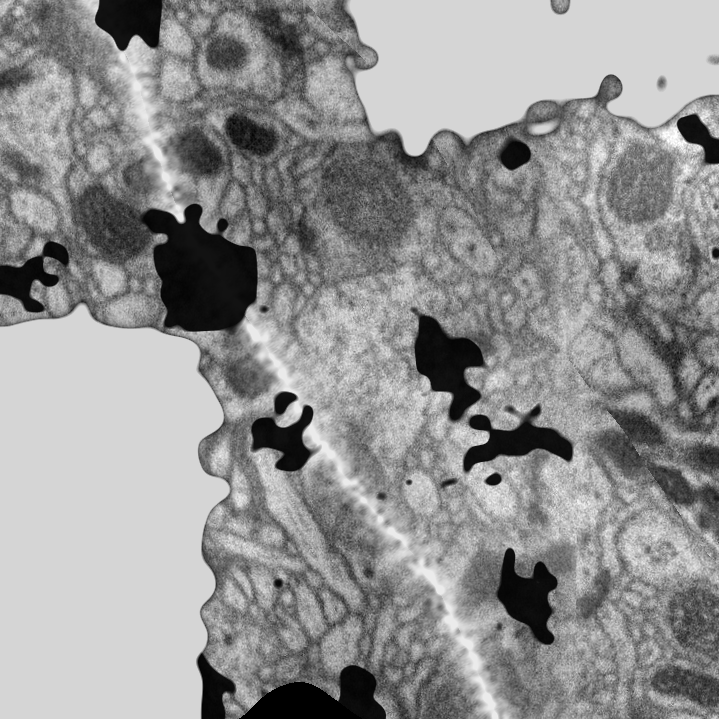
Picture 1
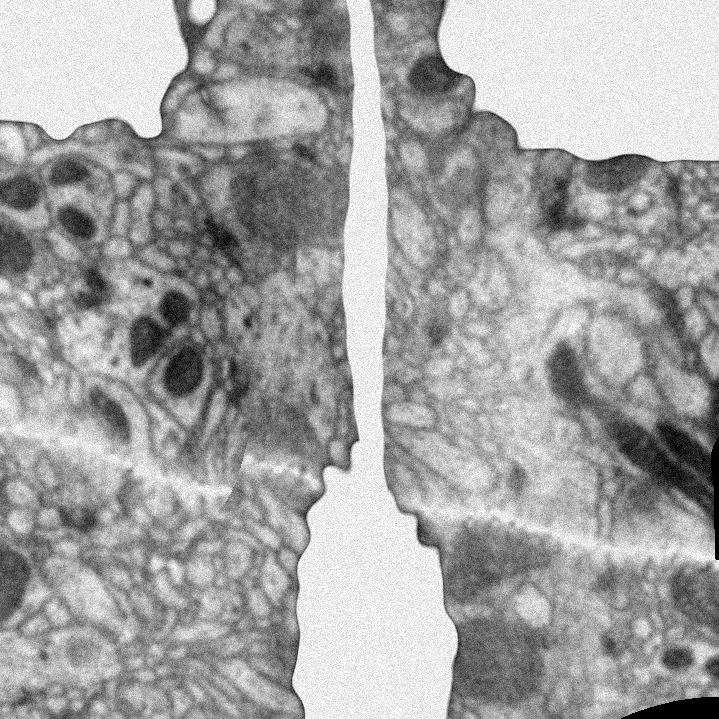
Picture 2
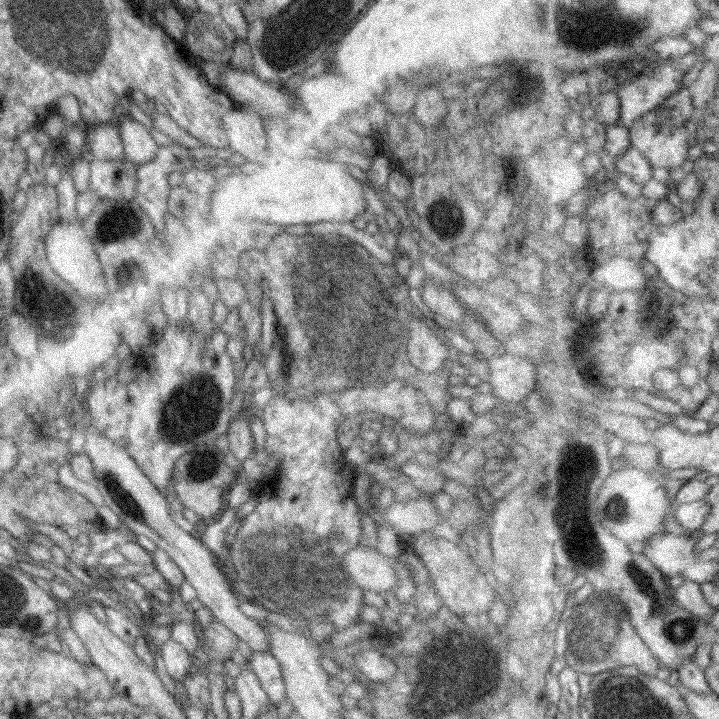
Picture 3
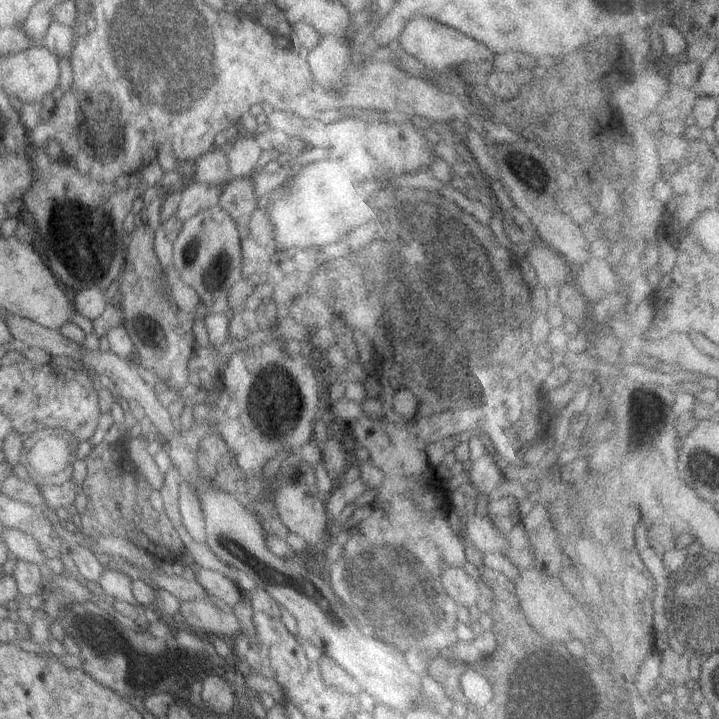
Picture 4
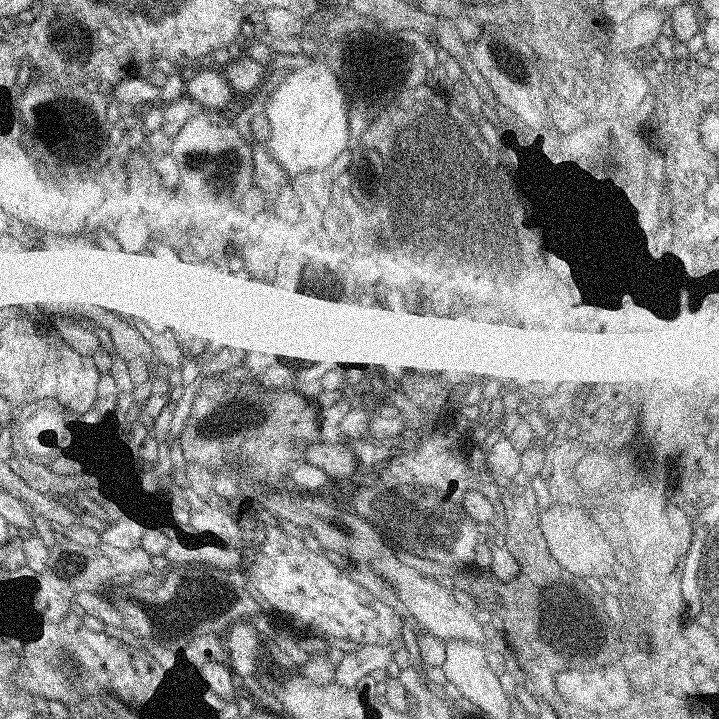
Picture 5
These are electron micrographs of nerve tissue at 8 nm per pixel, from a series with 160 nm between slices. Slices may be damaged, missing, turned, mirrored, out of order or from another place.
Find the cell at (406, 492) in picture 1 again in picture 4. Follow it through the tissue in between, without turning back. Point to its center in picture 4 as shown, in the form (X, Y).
(457, 584)

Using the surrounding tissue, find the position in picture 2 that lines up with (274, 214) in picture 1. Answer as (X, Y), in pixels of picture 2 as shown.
(184, 226)

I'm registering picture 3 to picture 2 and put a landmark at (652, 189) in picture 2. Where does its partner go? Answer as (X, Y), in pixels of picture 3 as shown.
(685, 361)

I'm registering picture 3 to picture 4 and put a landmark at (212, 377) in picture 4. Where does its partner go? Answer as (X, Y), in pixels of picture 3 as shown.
(129, 359)

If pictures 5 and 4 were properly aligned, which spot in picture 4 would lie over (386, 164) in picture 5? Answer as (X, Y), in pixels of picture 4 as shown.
(383, 272)

